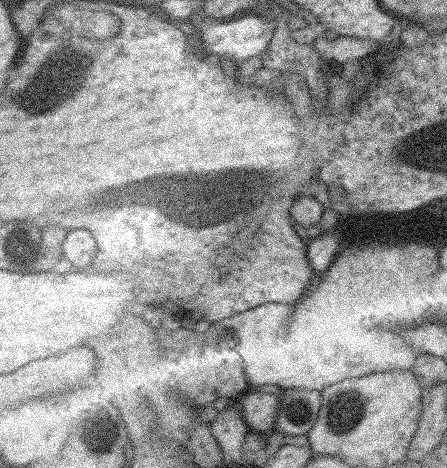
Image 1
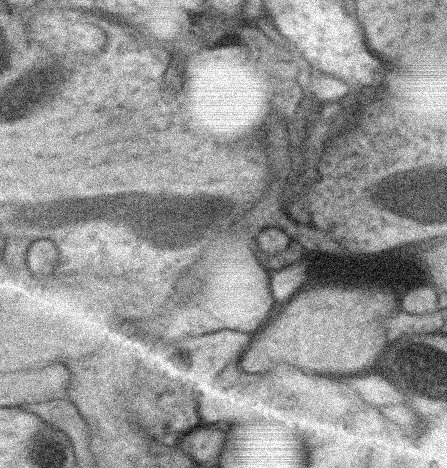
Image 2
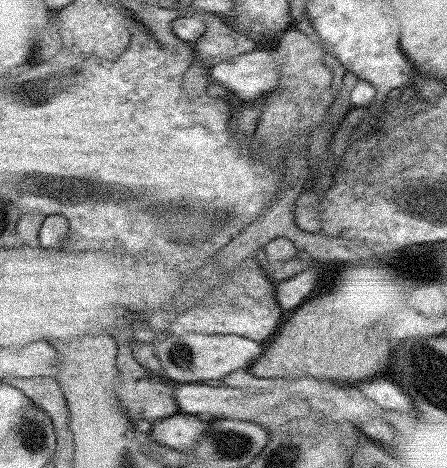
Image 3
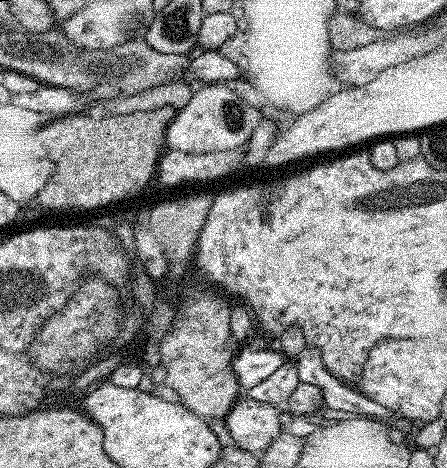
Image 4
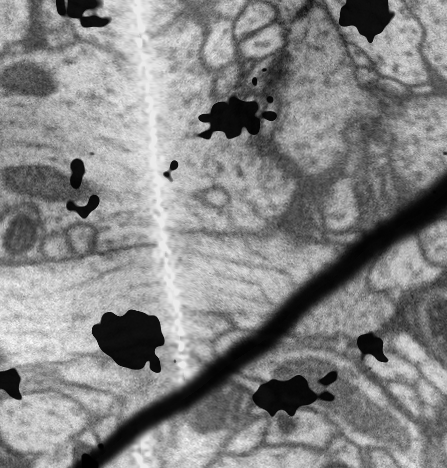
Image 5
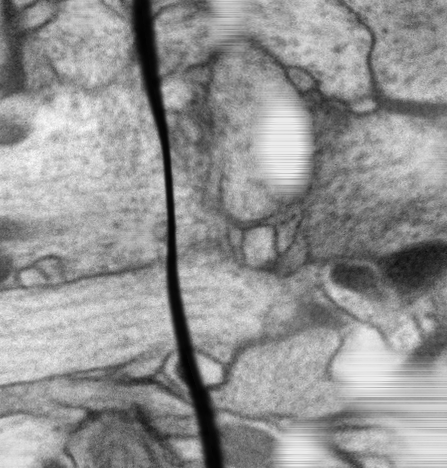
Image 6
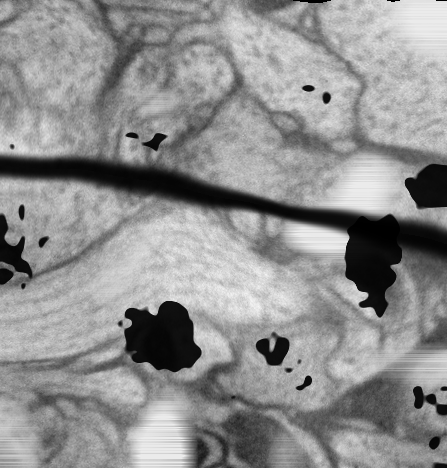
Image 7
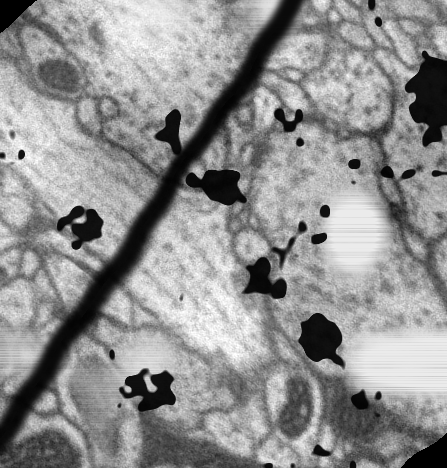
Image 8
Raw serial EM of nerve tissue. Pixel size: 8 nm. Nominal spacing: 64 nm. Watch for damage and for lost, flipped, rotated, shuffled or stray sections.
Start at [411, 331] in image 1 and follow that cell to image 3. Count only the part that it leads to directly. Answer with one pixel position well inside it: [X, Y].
[390, 395]

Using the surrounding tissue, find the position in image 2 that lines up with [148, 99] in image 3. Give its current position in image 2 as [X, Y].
[127, 103]

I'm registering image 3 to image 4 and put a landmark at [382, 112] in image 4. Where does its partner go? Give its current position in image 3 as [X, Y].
[30, 311]

